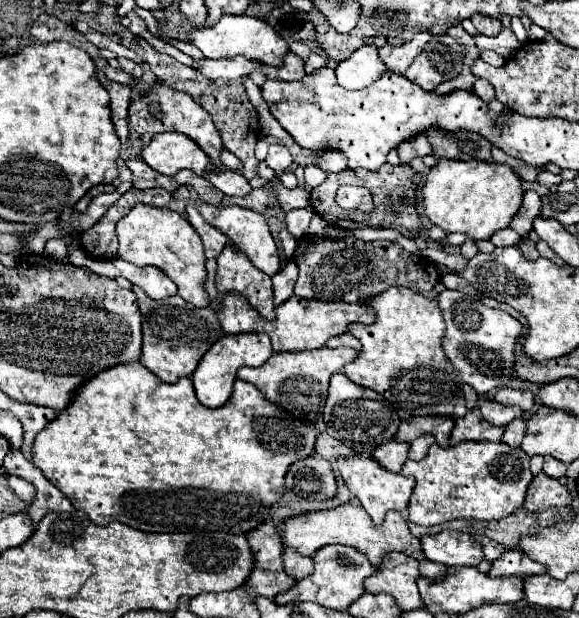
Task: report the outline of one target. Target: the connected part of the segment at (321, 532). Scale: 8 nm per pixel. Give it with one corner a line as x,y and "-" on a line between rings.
341,505
341,507
335,507
331,511
299,515
299,517
293,517
293,519
285,521
285,525
283,525
283,543
285,543
285,549
293,547
301,555
309,555
309,557
313,557
321,547
331,545
331,543
347,545
347,547
353,547
353,549
365,553
369,557
369,561
373,565
377,565
377,567
381,565
381,561
383,561
383,557
387,553
399,551
399,553
405,553
405,555
419,561
421,577
439,579
447,571
443,565
431,563
431,561
425,559
423,549
421,549
421,541
419,541
419,537
411,535
405,513
397,513
397,511
389,511
383,525
379,525
379,527
373,525
371,517
367,515
367,511
363,511
363,507
355,507
355,505

